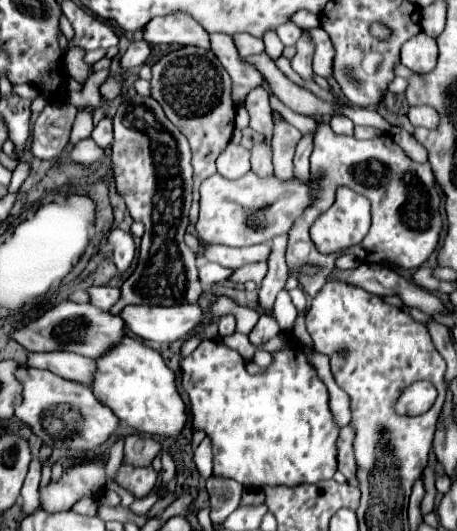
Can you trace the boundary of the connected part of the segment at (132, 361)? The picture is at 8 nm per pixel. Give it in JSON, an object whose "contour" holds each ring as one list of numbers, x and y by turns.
{"contour":[[129,336,97,360,93,392,99,402,109,406,119,416,119,420,141,434,179,438,189,420,187,406,177,392,175,372,165,364,159,352]]}

